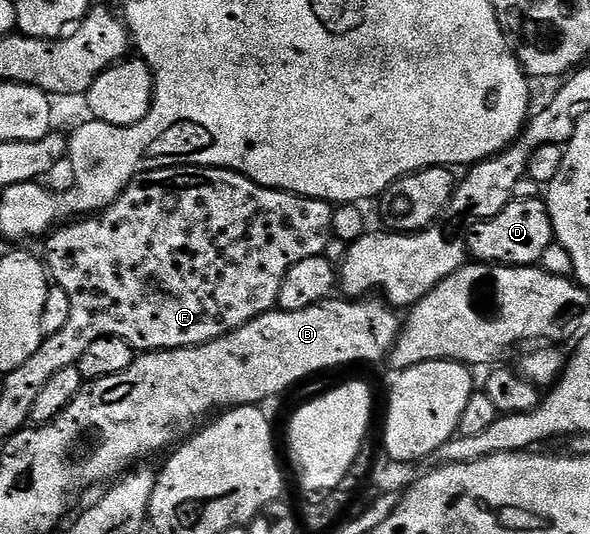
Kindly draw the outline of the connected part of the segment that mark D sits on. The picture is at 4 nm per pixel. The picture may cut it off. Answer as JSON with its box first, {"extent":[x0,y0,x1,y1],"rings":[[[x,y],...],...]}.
{"extent":[466,197,555,266],"rings":[[[541,197],[515,198],[487,222],[474,222],[466,239],[466,249],[471,259],[489,262],[496,266],[532,266],[541,263],[544,248],[555,241],[552,220]]]}

